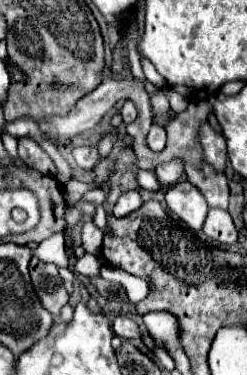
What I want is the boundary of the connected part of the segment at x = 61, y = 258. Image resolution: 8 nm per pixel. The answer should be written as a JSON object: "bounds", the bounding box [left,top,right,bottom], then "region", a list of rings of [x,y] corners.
{"bounds":[35,233,69,267],"region":[[[53,233],[45,241],[41,241],[39,247],[35,249],[35,255],[41,261],[55,263],[57,267],[69,267],[69,259],[65,255],[65,235],[63,233]]]}

